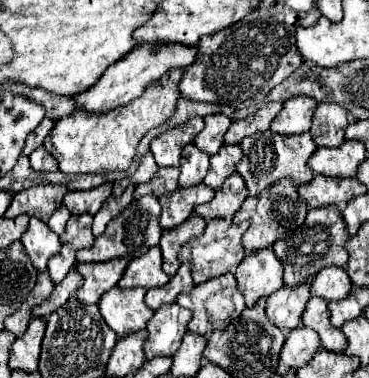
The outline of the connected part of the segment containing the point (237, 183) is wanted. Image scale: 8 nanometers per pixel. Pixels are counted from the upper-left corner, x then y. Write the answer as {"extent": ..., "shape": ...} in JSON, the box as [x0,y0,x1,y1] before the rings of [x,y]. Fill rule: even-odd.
{"extent":[196,172,246,220],"shape":[[[234,172],[220,190],[216,190],[216,196],[212,198],[212,202],[196,206],[196,214],[202,216],[204,220],[214,220],[214,218],[232,218],[242,202],[246,200],[246,186],[242,182],[242,178]]]}

